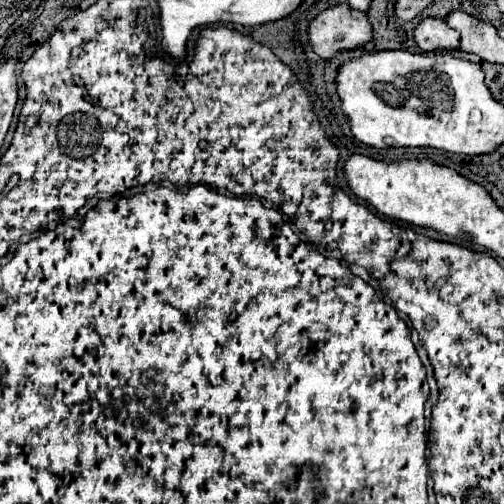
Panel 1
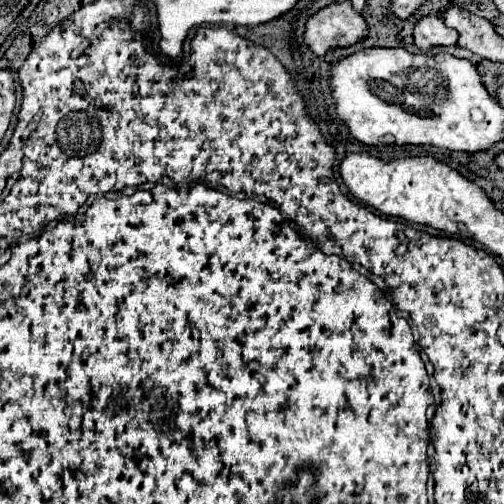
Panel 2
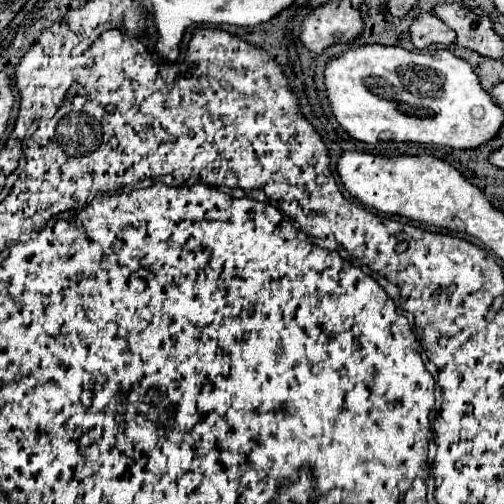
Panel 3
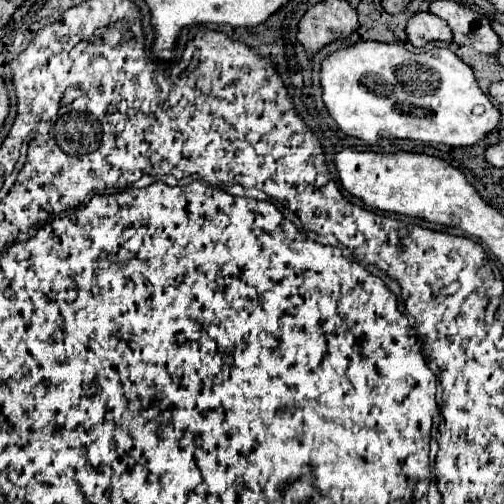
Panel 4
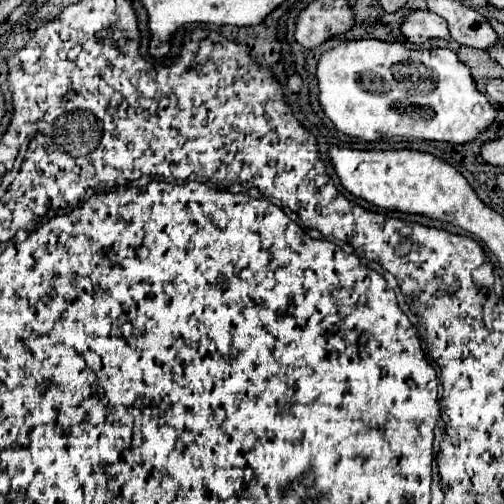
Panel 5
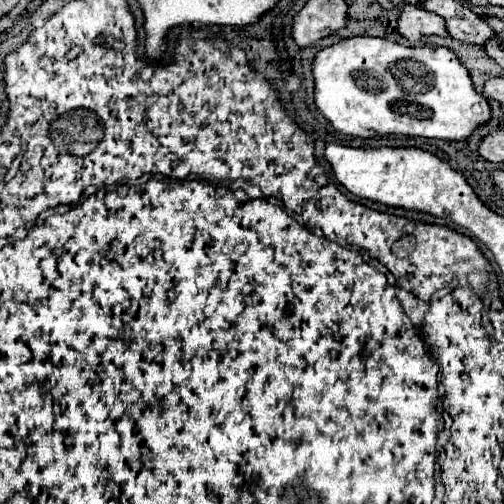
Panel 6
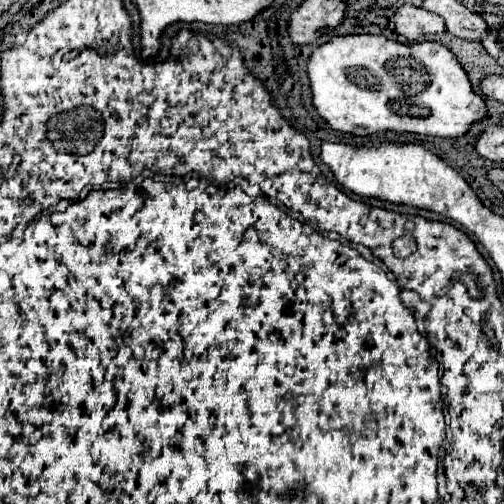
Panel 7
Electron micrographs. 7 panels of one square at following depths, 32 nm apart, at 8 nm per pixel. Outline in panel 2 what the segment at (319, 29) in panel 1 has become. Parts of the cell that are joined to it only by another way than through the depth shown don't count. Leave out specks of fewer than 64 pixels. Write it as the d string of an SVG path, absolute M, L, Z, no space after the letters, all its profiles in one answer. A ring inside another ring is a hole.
M334 2L322 8L306 22L304 40L318 56L326 56L330 50L348 48L368 38L368 24L360 12L348 2Z

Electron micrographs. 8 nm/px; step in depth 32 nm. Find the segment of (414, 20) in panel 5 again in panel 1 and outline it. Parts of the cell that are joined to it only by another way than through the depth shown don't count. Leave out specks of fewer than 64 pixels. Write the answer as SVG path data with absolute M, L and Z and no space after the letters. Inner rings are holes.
M424 18L416 32L414 32L416 44L422 52L434 52L434 50L456 50L460 46L460 34L440 18Z

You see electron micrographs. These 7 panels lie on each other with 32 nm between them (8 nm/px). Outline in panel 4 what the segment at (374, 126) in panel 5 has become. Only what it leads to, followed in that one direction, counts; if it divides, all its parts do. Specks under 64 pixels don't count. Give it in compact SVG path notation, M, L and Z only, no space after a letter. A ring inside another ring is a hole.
M360 42L322 62L324 104L342 132L376 144L380 138L474 146L500 122L500 110L480 90L472 68L448 48L410 52L402 44Z

